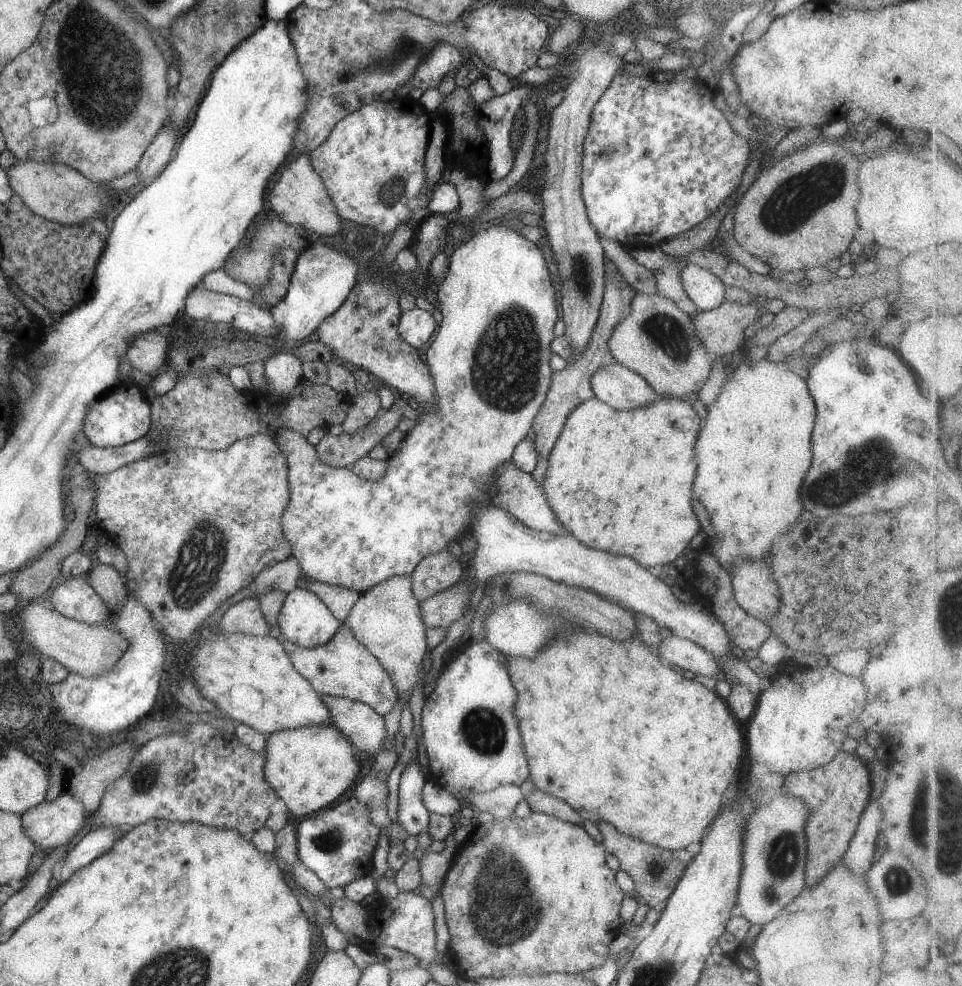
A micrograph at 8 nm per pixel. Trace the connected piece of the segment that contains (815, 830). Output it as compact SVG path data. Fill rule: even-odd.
M841 749L829 764L812 770L798 770L785 777L780 790L802 800L808 810L804 828L807 848L805 886L814 886L820 882L820 878L824 878L836 862L843 860L857 830L860 816L871 800L870 776L868 765L859 756Z

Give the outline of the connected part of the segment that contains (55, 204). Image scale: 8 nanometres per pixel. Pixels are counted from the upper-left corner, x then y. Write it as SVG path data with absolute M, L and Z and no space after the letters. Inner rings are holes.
M19 160L6 170L11 190L24 200L35 214L65 226L82 224L88 218L104 216L108 208L107 186L85 178L78 170L50 161Z

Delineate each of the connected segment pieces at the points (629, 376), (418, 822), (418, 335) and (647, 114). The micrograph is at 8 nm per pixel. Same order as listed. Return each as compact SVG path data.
M617 361L602 366L590 378L593 394L604 404L615 410L628 411L640 406L648 406L658 398L648 382Z
M418 760L406 764L400 789L398 790L398 823L409 835L418 837L422 832L428 833L429 811L424 805L423 788L425 776L422 775Z
M417 307L414 310L403 312L400 316L400 324L398 324L400 336L418 349L432 338L436 328L438 324L433 314Z
M620 70L594 104L582 144L581 192L597 234L624 248L657 246L701 224L741 184L748 164L748 140L737 134L715 106L717 90L699 78L658 82L650 74L630 76Z

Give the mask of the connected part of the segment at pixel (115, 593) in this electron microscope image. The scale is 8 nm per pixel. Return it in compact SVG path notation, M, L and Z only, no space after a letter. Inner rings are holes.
M101 563L94 565L91 570L87 577L89 584L102 598L110 614L118 612L130 595L124 576L114 566Z

